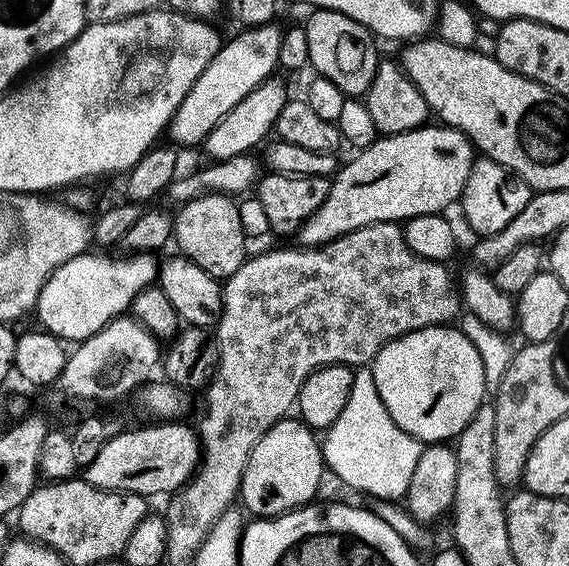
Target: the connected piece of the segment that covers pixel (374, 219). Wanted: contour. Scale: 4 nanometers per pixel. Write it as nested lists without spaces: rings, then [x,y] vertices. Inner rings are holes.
[[[426,125],[416,127],[414,131],[398,135],[381,135],[368,147],[358,150],[349,164],[342,166],[332,176],[333,184],[327,187],[327,194],[322,198],[319,209],[297,232],[296,242],[302,248],[321,247],[324,243],[338,239],[340,235],[351,233],[360,227],[372,223],[400,224],[406,219],[414,219],[420,215],[439,215],[458,202],[467,185],[467,177],[473,168],[475,148],[462,131],[444,125]]]

